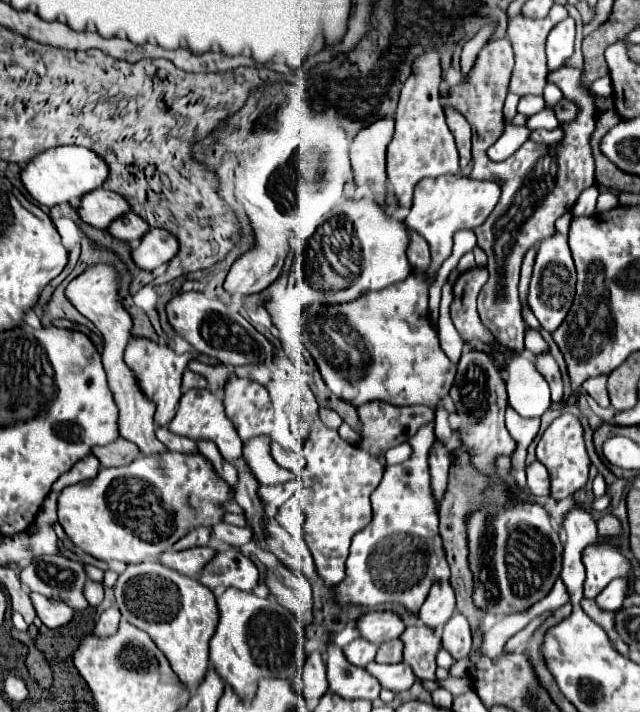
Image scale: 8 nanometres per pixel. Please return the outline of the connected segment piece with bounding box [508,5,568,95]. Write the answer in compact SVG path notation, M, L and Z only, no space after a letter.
M554 5L550 9L548 17L544 17L544 19L536 19L534 21L534 19L524 19L522 15L518 15L518 17L514 17L508 23L508 37L510 37L512 49L514 49L514 57L516 57L512 79L510 79L510 85L508 85L508 91L510 93L516 93L516 95L536 95L536 93L542 93L544 83L546 83L546 77L548 77L544 43L546 43L548 33L552 31L552 27L556 23L560 23L562 19L566 19L566 17L568 17L566 7L564 5Z

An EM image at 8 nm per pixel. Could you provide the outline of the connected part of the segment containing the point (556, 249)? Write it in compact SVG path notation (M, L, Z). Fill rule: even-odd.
M556 233L552 239L544 239L544 243L540 243L528 295L528 305L546 331L554 333L568 315L574 301L574 287L576 287L576 269L570 255L570 247L566 237Z

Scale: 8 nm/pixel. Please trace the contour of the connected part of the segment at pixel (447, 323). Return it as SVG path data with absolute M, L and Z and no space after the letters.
M446 281L442 289L442 301L440 301L440 317L438 317L438 337L440 337L440 347L448 355L452 363L458 363L464 341L460 333L456 331L452 319L450 319L450 303L452 303L452 285Z

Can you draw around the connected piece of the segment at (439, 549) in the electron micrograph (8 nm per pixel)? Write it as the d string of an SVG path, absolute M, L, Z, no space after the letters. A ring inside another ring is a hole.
M434 421L426 423L410 437L412 455L400 465L386 467L386 473L372 493L372 523L352 537L348 557L348 579L336 585L336 599L376 607L382 603L402 603L416 613L432 583L450 577L442 537L438 531L438 503L430 487L428 451L434 443Z

